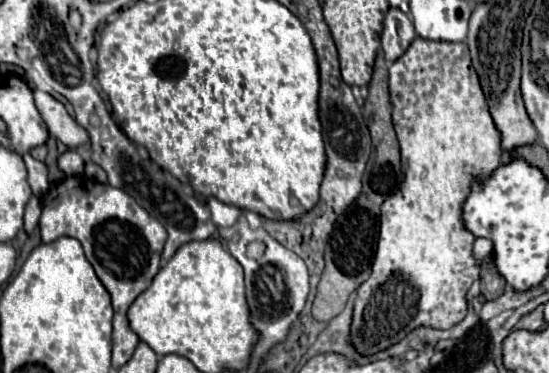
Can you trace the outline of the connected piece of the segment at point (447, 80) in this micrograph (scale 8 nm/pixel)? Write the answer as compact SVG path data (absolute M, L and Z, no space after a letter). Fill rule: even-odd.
M416 37L408 51L390 65L390 101L404 180L380 207L380 237L372 275L360 285L354 303L352 341L364 355L390 347L420 325L450 329L464 319L466 291L478 279L480 269L472 257L474 235L462 227L458 211L462 211L462 199L466 199L474 175L490 175L502 155L502 135L492 121L464 41L438 43Z

